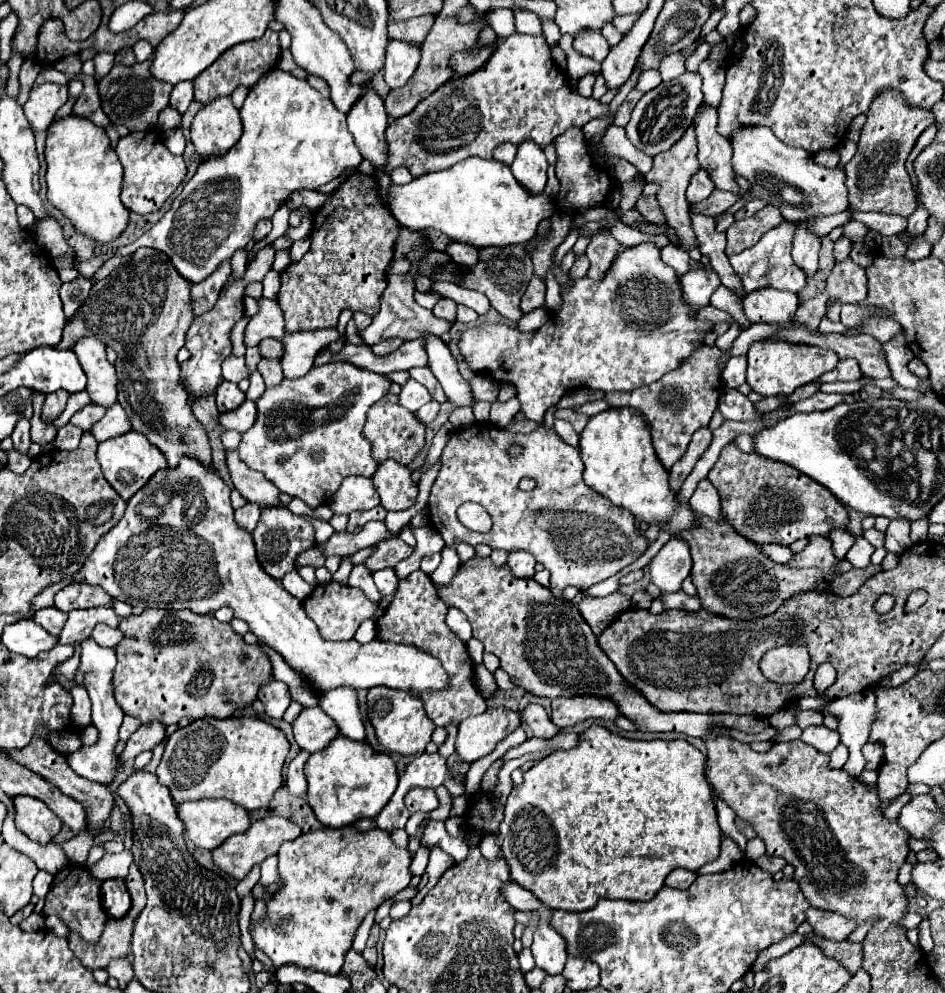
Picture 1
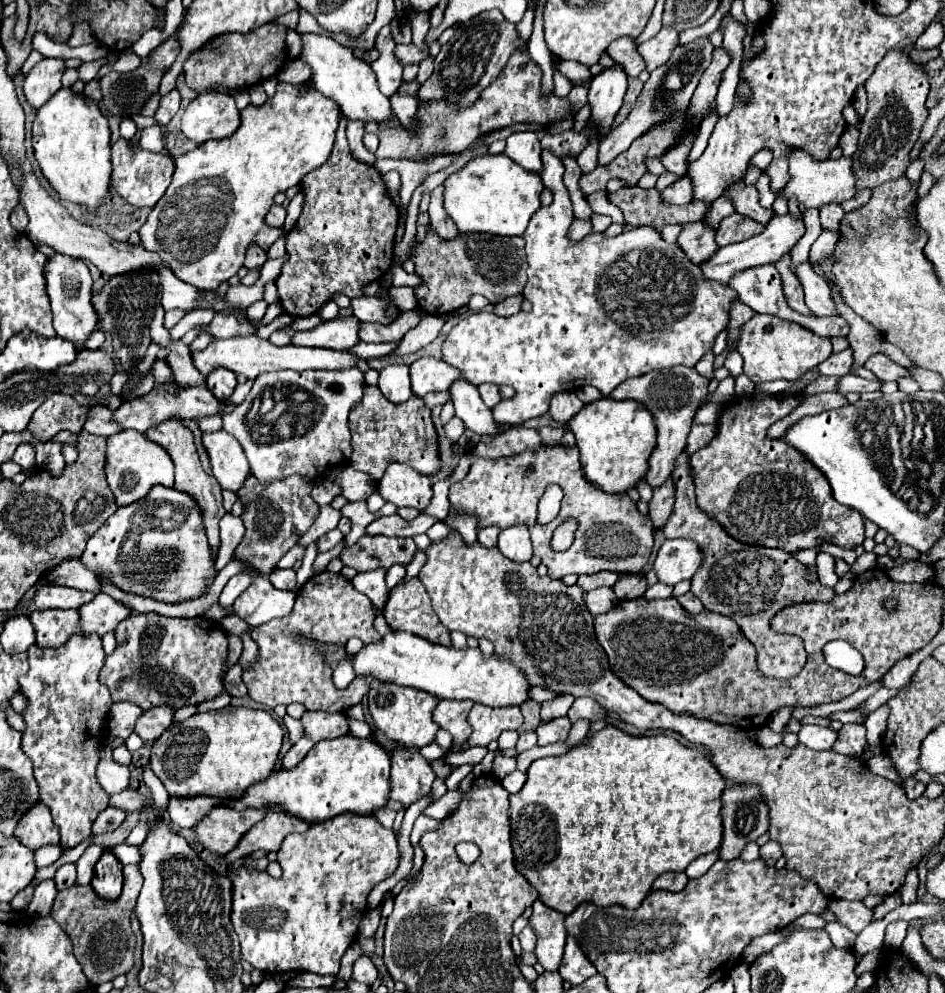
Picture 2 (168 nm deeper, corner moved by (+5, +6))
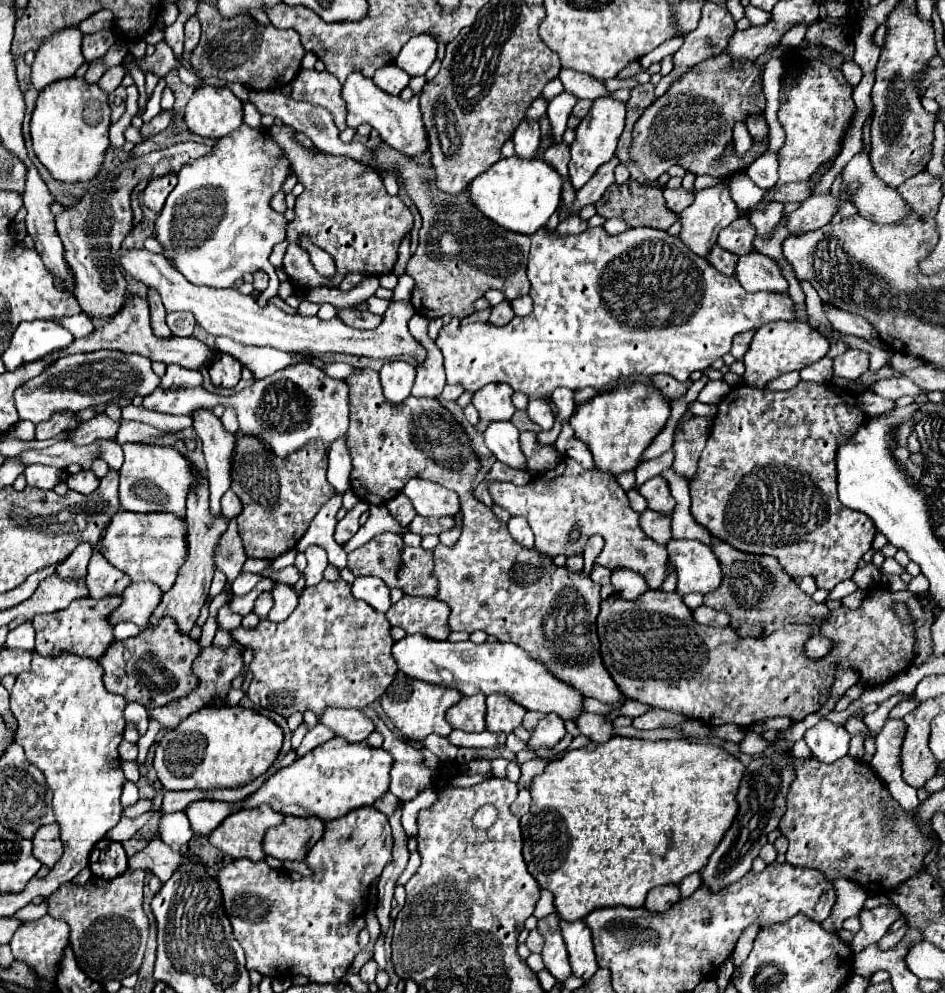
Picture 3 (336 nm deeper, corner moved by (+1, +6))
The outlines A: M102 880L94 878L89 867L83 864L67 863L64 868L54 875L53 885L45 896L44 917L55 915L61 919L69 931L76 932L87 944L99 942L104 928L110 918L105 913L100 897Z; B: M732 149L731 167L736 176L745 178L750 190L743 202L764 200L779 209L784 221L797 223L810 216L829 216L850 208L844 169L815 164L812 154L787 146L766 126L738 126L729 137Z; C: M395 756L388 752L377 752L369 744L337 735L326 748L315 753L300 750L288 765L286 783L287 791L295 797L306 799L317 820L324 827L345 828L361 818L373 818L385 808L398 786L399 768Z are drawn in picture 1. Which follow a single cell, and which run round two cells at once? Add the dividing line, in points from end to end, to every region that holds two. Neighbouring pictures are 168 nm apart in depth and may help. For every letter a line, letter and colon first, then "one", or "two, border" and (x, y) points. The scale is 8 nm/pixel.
A: one
B: one
C: two, border (310, 753), (303, 765), (304, 777), (307, 783), (306, 798)

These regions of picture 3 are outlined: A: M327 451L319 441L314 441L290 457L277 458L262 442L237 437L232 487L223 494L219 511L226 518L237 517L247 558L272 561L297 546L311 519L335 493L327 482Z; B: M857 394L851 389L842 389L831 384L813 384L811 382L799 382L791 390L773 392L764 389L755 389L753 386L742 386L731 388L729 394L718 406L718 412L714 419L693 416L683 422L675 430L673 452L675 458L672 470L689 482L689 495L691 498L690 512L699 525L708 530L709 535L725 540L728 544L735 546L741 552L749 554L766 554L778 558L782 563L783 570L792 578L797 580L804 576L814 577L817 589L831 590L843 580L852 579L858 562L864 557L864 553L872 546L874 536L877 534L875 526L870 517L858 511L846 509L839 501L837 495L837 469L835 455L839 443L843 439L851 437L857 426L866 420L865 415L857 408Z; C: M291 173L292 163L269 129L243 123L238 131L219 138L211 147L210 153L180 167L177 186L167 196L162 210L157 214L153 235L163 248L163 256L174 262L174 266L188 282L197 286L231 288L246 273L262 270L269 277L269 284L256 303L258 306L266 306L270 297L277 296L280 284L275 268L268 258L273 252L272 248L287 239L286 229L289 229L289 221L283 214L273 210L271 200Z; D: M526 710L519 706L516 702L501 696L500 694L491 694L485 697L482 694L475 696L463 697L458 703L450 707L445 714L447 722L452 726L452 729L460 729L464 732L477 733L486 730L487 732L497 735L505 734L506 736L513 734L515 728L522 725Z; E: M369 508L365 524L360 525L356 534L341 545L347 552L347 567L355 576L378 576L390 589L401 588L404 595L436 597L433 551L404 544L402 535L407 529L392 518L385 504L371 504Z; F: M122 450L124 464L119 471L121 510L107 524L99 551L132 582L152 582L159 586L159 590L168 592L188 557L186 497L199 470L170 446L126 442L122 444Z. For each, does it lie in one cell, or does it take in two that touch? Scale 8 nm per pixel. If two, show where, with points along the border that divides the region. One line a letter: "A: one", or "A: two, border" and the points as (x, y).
A: two, border (231, 488), (242, 504), (242, 509), (237, 517)
B: two, border (712, 420), (705, 446), (699, 454), (695, 475), (689, 482)
C: one
D: two, border (486, 697), (484, 700), (485, 729)
E: two, border (401, 535), (397, 532), (383, 531), (347, 553)
F: two, border (121, 509), (139, 512), (172, 511), (184, 517)

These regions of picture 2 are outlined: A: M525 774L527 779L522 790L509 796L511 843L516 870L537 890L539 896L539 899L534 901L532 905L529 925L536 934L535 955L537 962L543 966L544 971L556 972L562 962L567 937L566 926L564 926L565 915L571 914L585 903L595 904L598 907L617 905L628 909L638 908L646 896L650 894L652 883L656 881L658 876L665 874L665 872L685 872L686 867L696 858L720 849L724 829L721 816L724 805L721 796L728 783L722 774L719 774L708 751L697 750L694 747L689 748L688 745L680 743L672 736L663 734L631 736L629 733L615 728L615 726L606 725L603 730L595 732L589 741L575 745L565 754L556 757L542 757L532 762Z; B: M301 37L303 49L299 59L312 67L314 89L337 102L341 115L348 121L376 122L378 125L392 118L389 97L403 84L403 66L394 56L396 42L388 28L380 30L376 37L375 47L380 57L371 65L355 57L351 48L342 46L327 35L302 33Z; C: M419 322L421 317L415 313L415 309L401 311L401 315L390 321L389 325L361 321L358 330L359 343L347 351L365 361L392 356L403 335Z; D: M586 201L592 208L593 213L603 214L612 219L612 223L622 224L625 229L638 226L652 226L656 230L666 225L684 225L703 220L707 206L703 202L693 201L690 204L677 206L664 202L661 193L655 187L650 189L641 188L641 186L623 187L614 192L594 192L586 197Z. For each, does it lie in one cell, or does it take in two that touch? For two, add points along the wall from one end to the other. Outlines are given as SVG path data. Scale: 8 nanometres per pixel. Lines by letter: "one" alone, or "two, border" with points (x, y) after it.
A: two, border (538, 899), (549, 907), (565, 914)
B: two, border (371, 65), (377, 81), (377, 87), (388, 97)
C: two, border (359, 340), (362, 339), (374, 343), (398, 341)
D: two, border (607, 194), (606, 199), (619, 209), (623, 221), (629, 227)

